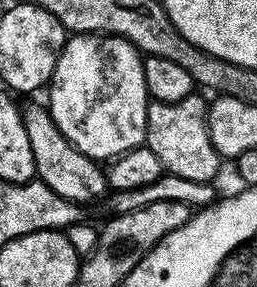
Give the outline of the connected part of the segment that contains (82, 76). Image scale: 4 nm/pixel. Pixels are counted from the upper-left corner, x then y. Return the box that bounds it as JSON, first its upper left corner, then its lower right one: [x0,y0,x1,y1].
[47,34,151,164]

